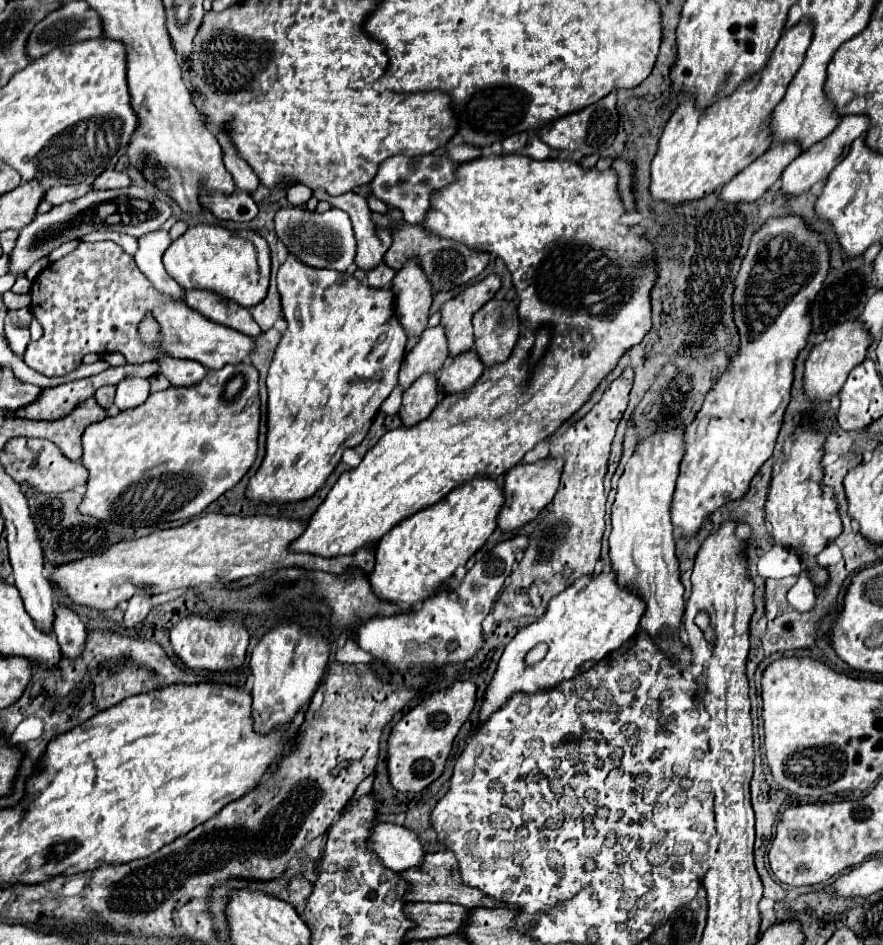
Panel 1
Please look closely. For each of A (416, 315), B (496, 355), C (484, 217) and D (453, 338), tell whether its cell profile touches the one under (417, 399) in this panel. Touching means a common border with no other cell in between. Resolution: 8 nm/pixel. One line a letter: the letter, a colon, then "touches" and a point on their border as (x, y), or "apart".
A: apart
B: apart
C: touches (426, 417)
D: apart

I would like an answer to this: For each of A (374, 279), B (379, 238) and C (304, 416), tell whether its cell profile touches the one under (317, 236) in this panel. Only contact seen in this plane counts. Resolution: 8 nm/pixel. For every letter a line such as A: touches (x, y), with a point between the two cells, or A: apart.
A: apart
B: touches (352, 230)
C: touches (313, 266)

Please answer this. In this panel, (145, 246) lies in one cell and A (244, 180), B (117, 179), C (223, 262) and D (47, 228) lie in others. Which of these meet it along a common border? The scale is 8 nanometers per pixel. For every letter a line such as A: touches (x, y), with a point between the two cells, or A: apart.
A: apart
B: apart
C: touches (168, 272)
D: touches (149, 232)

